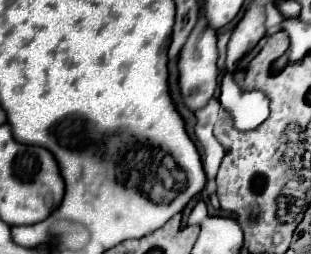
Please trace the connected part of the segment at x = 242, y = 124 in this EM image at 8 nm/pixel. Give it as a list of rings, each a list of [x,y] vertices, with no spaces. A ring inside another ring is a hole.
[[[225,74],[225,78],[231,76],[231,110],[227,110],[233,118],[233,124],[237,130],[255,130],[261,122],[269,116],[269,98],[263,92],[257,90],[243,90],[233,74]]]

